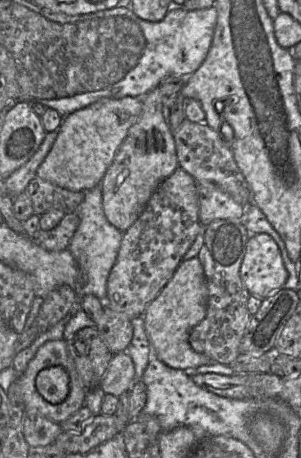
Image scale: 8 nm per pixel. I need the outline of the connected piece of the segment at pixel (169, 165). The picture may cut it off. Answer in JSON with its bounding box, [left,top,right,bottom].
[100,87,178,232]

